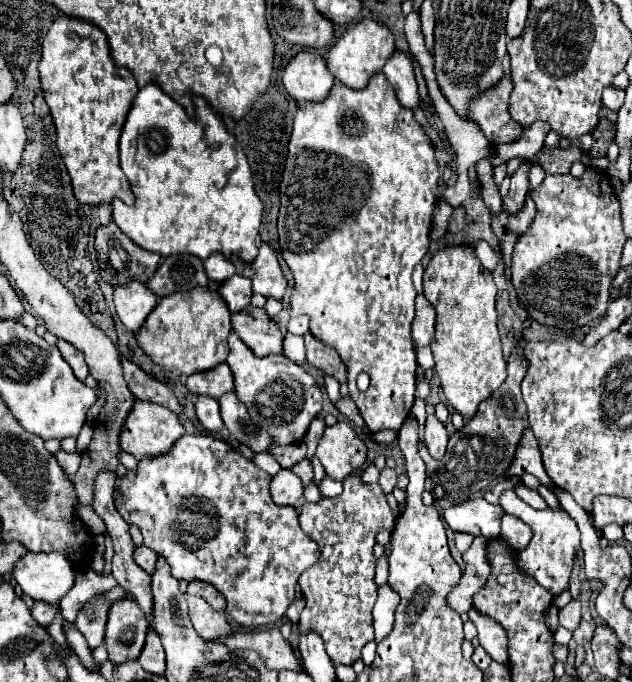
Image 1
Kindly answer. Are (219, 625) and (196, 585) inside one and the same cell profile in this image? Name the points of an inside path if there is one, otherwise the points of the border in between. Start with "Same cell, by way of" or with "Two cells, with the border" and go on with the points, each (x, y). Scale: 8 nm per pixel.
Two cells, with the border (186, 593), (203, 597), (215, 610), (225, 611)

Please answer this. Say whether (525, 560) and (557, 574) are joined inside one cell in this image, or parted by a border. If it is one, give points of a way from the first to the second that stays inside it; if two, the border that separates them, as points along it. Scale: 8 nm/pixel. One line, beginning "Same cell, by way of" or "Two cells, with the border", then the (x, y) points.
Same cell, by way of (552, 566)

